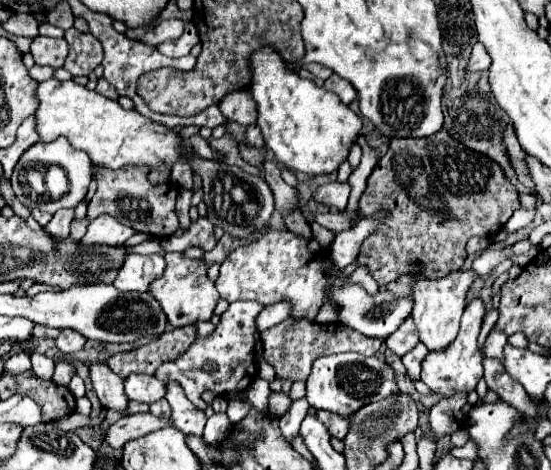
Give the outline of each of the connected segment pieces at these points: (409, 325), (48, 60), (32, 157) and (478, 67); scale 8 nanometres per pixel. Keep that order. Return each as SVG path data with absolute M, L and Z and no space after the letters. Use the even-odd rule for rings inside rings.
M412 319L404 321L404 325L400 325L400 329L396 333L392 333L392 337L386 339L386 345L398 357L404 357L408 351L412 351L418 345L418 329L416 329L414 321Z
M36 37L32 41L30 53L36 61L36 65L48 65L48 67L62 67L64 59L68 55L68 43L64 39L52 39L52 37Z
M60 137L60 139L56 139L56 141L48 143L48 145L40 145L40 143L36 143L36 145L34 145L34 149L28 149L28 153L24 153L24 157L20 157L20 161L18 161L16 169L14 169L14 175L12 175L12 179L10 179L10 183L12 183L14 191L16 191L16 195L18 195L20 199L24 199L26 207L28 207L28 205L36 205L34 209L40 209L40 211L46 211L46 213L56 213L58 209L76 207L76 205L86 197L86 193L88 193L88 185L90 185L90 177L92 177L92 163L90 163L90 157L88 157L84 151L74 149L72 145L68 145L68 141L66 141L66 139L62 139L62 137ZM32 165L60 165L60 167L66 171L68 181L70 181L70 189L68 189L66 195L64 195L64 197L60 197L60 199L56 199L56 201L44 201L44 203L38 203L38 201L28 199L28 195L24 195L24 191L20 189L18 177L20 177L22 169L32 167Z
M476 43L474 45L474 51L470 55L470 63L468 63L468 71L482 71L482 69L488 69L492 63L486 47L482 43Z

